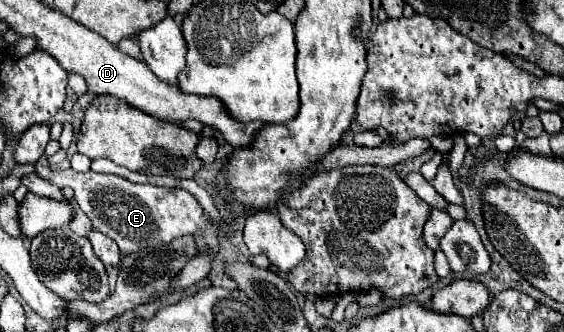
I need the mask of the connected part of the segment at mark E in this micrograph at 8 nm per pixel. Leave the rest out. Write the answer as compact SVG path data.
M46 158L36 162L36 172L38 176L52 180L60 188L70 186L76 194L76 204L92 220L92 226L104 236L110 236L118 244L122 254L132 254L138 252L140 248L164 244L168 240L174 240L176 236L186 236L186 234L204 236L210 248L218 248L220 244L218 232L206 222L202 206L192 194L184 190L154 186L154 184L134 184L122 176L96 174L92 170L84 174L74 172L72 168L64 172L52 172L48 170Z

